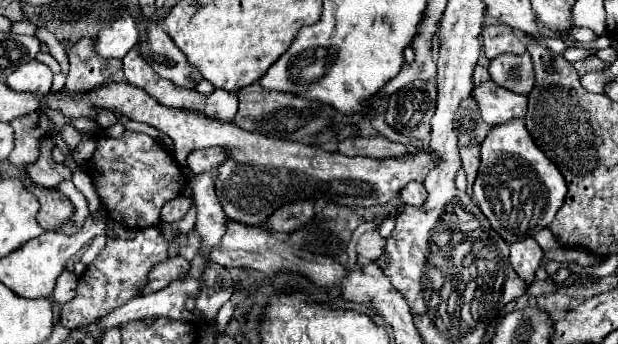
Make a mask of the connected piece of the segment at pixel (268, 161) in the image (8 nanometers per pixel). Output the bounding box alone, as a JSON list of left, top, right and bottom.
[43,82,433,224]

